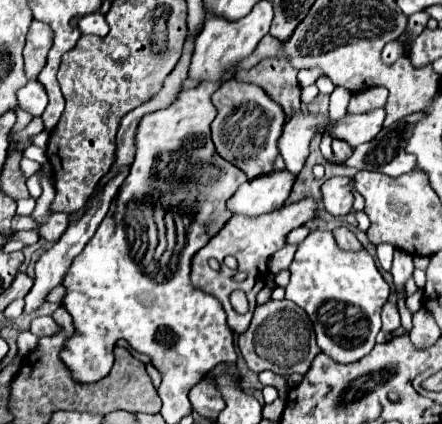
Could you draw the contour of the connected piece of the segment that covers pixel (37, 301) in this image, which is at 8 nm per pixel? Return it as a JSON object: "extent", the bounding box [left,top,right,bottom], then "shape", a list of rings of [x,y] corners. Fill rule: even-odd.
{"extent":[24,168,128,314],"shape":[[[128,168],[124,170],[124,172],[120,172],[116,178],[112,178],[104,188],[102,188],[102,194],[98,194],[96,198],[94,198],[94,204],[90,206],[90,210],[86,212],[86,216],[82,216],[78,222],[74,222],[74,224],[70,224],[68,226],[68,230],[62,234],[62,238],[52,246],[52,248],[48,248],[40,258],[38,258],[38,262],[36,262],[36,282],[34,282],[34,286],[32,286],[32,290],[28,292],[28,296],[24,298],[26,300],[26,306],[24,306],[24,314],[32,314],[38,306],[42,306],[44,304],[44,300],[46,300],[46,296],[48,296],[48,292],[52,290],[52,288],[56,288],[56,286],[60,286],[62,284],[62,280],[64,280],[64,276],[66,276],[66,272],[70,270],[70,266],[72,266],[72,260],[84,250],[84,244],[94,236],[94,232],[96,232],[96,228],[100,226],[100,222],[104,220],[104,216],[106,216],[106,212],[108,212],[108,206],[110,206],[110,202],[112,202],[112,198],[116,196],[116,192],[118,192],[118,188],[120,188],[120,184],[124,182],[124,178],[126,178],[126,172],[128,172]]]}

